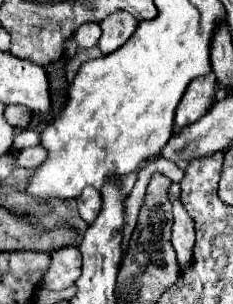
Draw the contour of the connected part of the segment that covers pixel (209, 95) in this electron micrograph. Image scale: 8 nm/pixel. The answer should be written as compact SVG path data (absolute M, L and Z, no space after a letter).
M214 72L200 76L190 82L190 88L186 90L178 110L176 110L176 126L188 126L202 118L214 104L216 96L216 76Z

